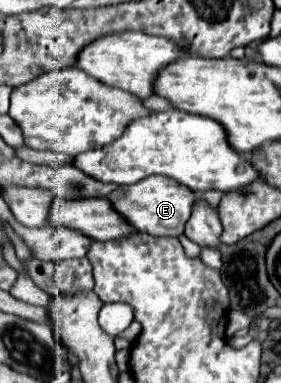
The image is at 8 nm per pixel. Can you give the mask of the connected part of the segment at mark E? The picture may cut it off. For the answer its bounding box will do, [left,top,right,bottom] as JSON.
[106,177,198,237]

